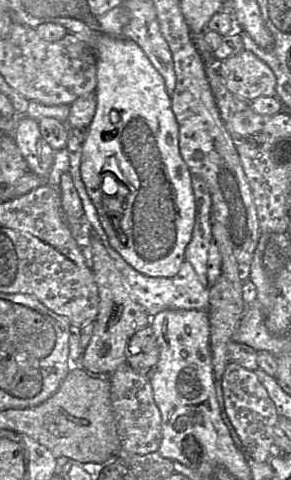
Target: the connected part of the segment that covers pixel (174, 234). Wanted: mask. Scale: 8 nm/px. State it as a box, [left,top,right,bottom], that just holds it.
[80,35,195,277]

